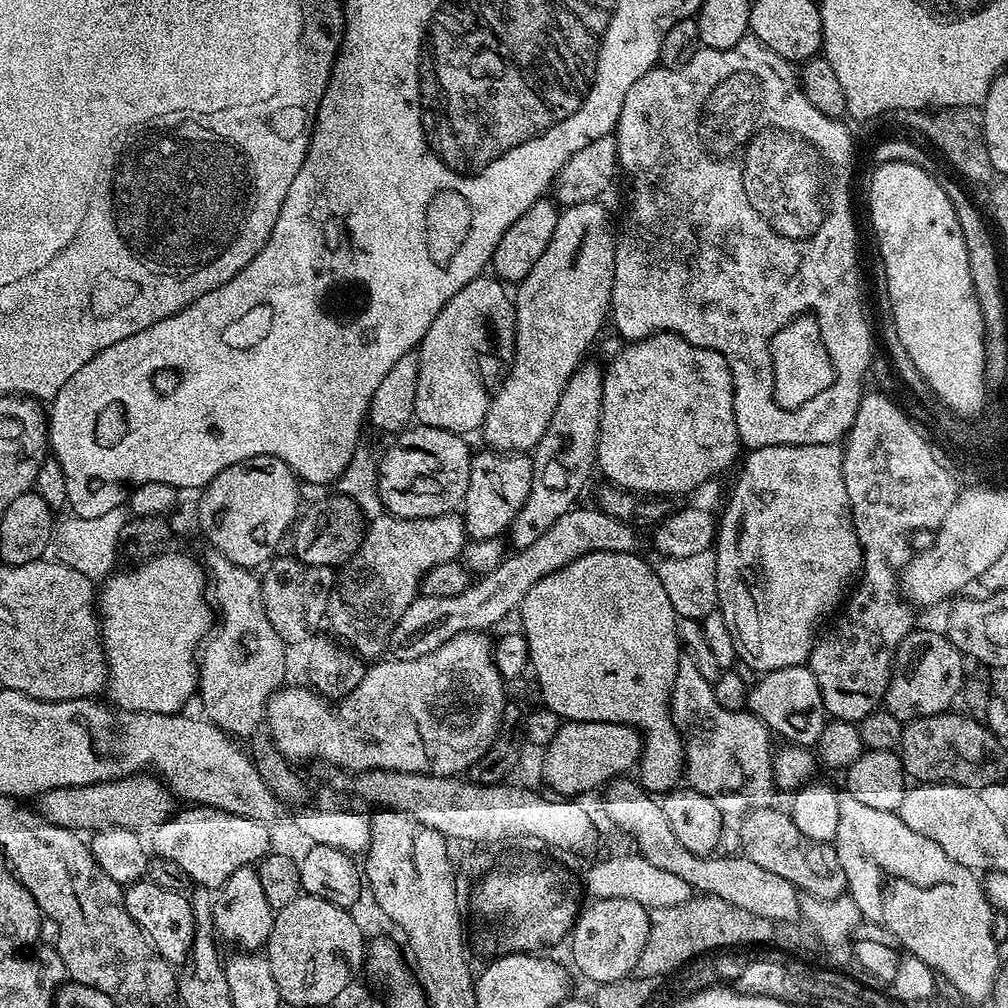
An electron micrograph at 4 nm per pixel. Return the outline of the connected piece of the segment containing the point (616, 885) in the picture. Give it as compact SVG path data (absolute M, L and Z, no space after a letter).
M639 853L610 856L594 863L586 872L582 882L586 884L589 897L597 900L606 898L625 898L643 906L649 911L663 907L678 906L692 899L694 889L685 879L669 874L658 866L651 865Z

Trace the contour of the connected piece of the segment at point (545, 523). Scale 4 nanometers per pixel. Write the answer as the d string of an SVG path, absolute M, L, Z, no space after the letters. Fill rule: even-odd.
M582 362L566 382L562 398L558 398L558 407L554 409L554 418L546 426L546 434L536 443L532 457L532 481L530 494L518 510L514 522L509 526L506 536L511 547L519 550L538 542L562 514L577 507L580 495L588 484L596 468L596 447L602 418L602 386L605 369L596 364Z

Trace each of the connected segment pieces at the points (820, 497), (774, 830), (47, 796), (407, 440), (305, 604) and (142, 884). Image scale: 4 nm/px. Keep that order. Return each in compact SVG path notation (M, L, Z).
M839 443L835 444L803 444L802 446L762 446L751 449L743 457L744 469L732 488L732 497L724 508L724 517L718 520L714 551L716 553L716 577L718 578L718 608L726 618L726 626L730 626L730 634L734 634L734 646L739 663L753 668L756 674L782 670L782 666L803 664L812 655L812 645L818 639L816 627L820 619L831 608L839 609L842 601L849 595L854 581L861 575L864 567L864 552L860 549L858 534L852 525L852 511L848 505L846 482L842 478L842 462L844 454Z
M779 807L756 808L743 817L744 825L740 828L740 844L742 854L750 858L750 862L763 866L766 870L778 874L778 878L786 878L804 896L815 899L837 899L848 890L846 870L842 870L842 862L838 862L838 854L832 844L814 842L814 838L806 838L798 826L794 826L791 815L787 811L779 812Z
M155 775L122 776L119 780L103 780L82 788L49 788L39 797L39 815L51 824L73 830L101 828L134 828L151 830L173 815L174 797Z
M416 422L403 429L395 437L397 439L384 452L384 457L379 457L380 477L378 490L386 512L402 519L432 518L438 515L455 513L463 505L464 495L470 486L470 466L472 465L473 449L468 449L468 444L463 435L450 430L442 430L434 426Z
M295 555L276 556L263 569L260 593L266 618L270 618L270 626L278 630L278 638L282 638L285 645L311 641L321 631L320 623L325 623L327 603L330 602L332 583L335 580L336 572L333 569L307 564L297 560Z
M145 878L124 888L124 909L143 930L154 950L167 964L180 966L188 959L194 942L194 914L189 897L183 892L171 892Z

